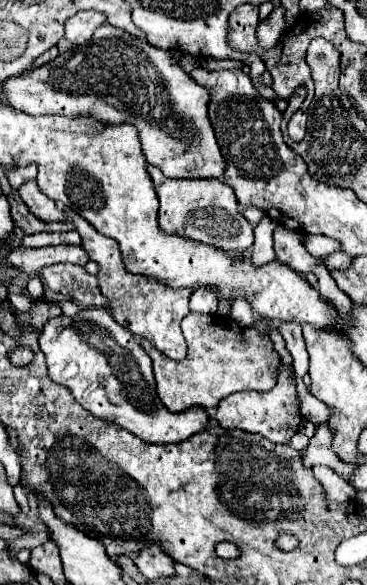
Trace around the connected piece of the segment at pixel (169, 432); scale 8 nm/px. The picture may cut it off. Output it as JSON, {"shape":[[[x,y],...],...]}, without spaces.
{"shape":[[[81,309],[75,317],[53,317],[43,325],[39,333],[39,349],[45,353],[47,373],[53,383],[63,385],[71,391],[75,401],[87,409],[91,415],[111,421],[143,441],[149,443],[179,443],[189,439],[191,435],[205,429],[209,417],[205,409],[187,409],[183,413],[171,413],[165,409],[161,399],[155,393],[155,385],[151,381],[143,381],[143,373],[151,373],[151,357],[143,351],[143,347],[133,339],[133,335],[123,329],[107,309]]]}

